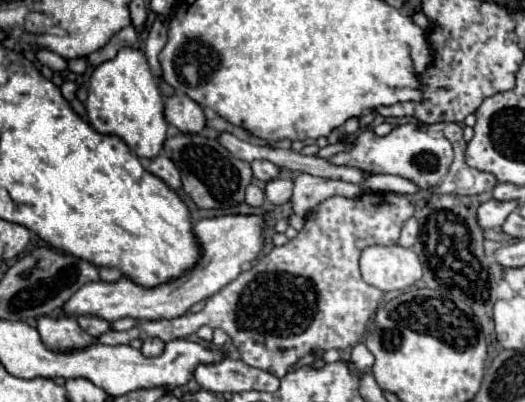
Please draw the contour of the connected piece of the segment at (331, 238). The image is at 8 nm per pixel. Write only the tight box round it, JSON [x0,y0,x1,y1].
[99,192,413,378]

